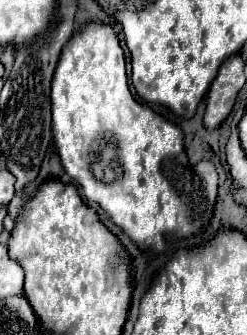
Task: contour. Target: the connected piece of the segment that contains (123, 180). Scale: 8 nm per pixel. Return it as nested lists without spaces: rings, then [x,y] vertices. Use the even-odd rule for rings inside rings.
[[[87,22],[69,38],[51,80],[51,102],[53,140],[63,170],[77,182],[85,200],[97,202],[141,250],[165,250],[165,232],[177,230],[179,236],[191,236],[205,228],[217,198],[217,172],[213,168],[207,172],[207,180],[197,180],[187,164],[183,132],[131,96],[123,48],[113,26]]]

